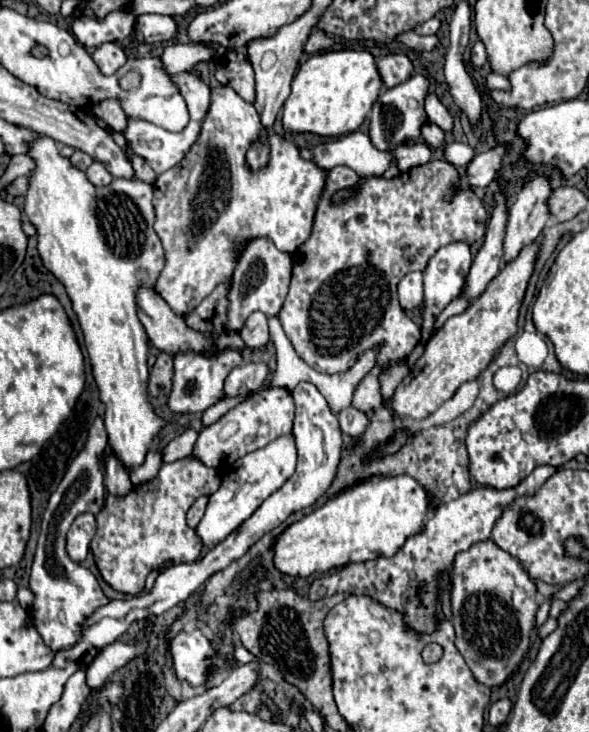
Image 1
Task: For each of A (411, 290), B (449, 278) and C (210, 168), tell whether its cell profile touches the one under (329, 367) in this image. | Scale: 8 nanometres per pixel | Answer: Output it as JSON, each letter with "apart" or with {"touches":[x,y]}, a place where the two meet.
{"A":{"touches":[397,288]},"B":{"touches":[441,247]},"C":{"touches":[314,214]}}

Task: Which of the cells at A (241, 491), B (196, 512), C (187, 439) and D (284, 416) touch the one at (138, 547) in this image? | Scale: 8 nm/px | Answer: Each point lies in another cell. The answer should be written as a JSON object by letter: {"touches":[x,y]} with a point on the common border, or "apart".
{"A":{"touches":[219,486]},"B":{"touches":[190,508]},"C":{"touches":[177,459]},"D":{"touches":[206,464]}}

